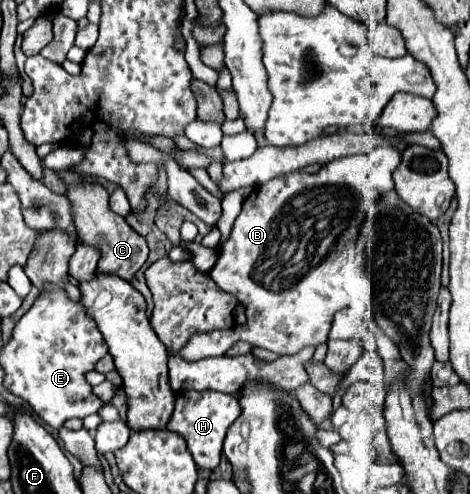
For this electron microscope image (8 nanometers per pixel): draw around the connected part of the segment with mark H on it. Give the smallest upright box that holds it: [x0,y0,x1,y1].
[166,390,242,470]

